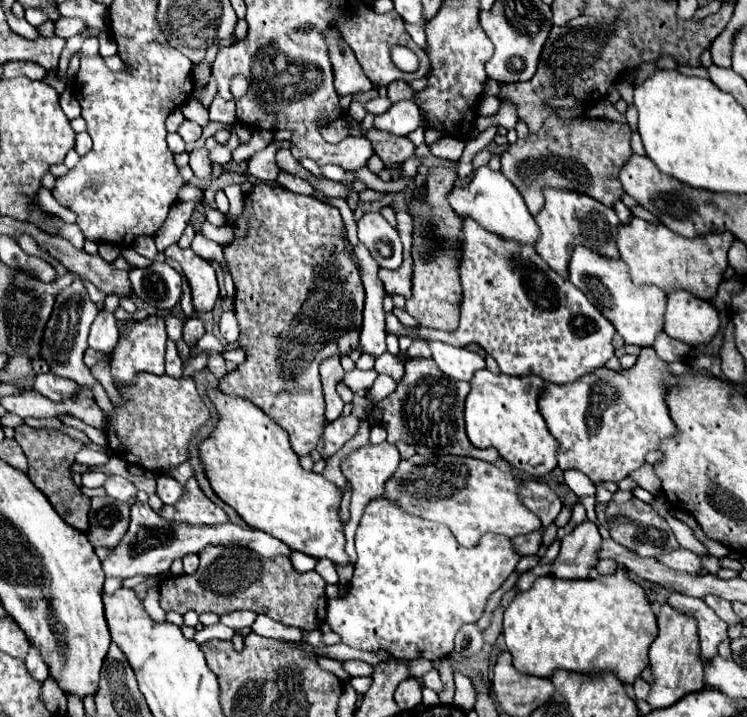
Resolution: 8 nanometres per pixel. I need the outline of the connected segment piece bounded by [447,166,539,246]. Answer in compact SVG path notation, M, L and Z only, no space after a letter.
M483 166L475 172L475 178L465 186L465 188L453 188L447 196L451 208L461 216L461 218L473 218L477 224L481 224L487 232L493 232L501 236L503 240L513 240L517 244L529 244L535 246L535 240L539 236L537 222L529 214L521 194L517 188L499 172L493 172L489 166Z

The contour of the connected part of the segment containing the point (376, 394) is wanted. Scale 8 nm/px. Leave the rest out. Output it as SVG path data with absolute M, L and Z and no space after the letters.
M381 374L381 376L375 380L375 384L371 386L369 394L367 394L367 400L369 400L369 404L373 406L373 404L377 404L379 400L383 400L385 396L389 396L389 394L395 390L395 386L397 386L397 382L395 382L391 376L387 376L387 374Z

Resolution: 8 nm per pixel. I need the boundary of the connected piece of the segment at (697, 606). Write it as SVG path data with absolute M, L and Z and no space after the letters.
M673 592L667 602L679 612L695 616L699 624L703 660L711 660L713 656L717 656L717 646L728 638L728 625L701 598L691 598L691 596Z

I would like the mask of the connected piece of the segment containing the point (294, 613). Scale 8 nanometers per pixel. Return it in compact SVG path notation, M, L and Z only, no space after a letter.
M207 546L199 554L201 564L195 574L181 574L171 576L161 582L161 608L165 612L179 612L185 614L189 610L203 614L203 612L215 612L215 614L227 614L233 610L253 610L257 614L265 614L273 618L275 622L281 622L285 626L295 626L305 632L319 630L319 626L325 622L325 586L327 582L317 572L297 572L289 558L263 558L253 550L247 548L227 548L227 546Z

